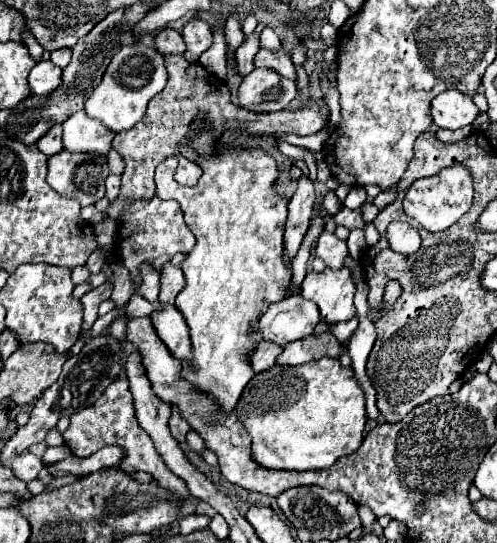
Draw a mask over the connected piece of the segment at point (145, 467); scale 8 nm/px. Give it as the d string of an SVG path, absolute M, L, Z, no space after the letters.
M113 382L111 386L107 386L103 396L95 404L73 414L69 428L63 432L63 440L69 446L69 450L79 458L87 458L107 444L121 446L125 450L125 456L119 462L121 470L150 473L161 487L171 491L182 501L186 501L190 496L185 482L167 468L163 458L157 454L151 438L139 426L135 418L135 410L133 410L133 396L129 390L129 382Z

